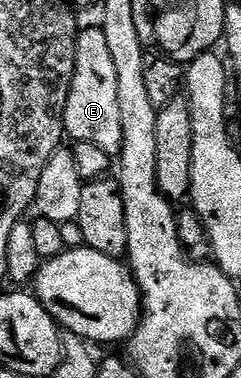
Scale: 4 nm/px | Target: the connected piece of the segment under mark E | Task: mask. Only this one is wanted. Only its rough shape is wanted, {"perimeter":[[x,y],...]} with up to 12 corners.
{"perimeter":[[102,28],[80,31],[63,126],[118,157],[117,70]]}

